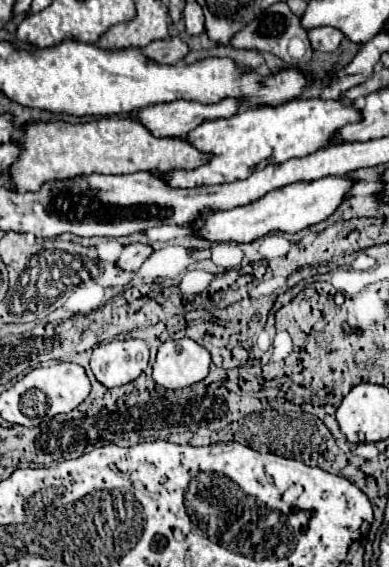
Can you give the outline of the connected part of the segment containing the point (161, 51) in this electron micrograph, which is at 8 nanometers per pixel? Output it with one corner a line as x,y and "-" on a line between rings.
174,36
166,40
154,40
148,46
140,48
140,52
156,64
178,64
186,56
188,46
178,36

